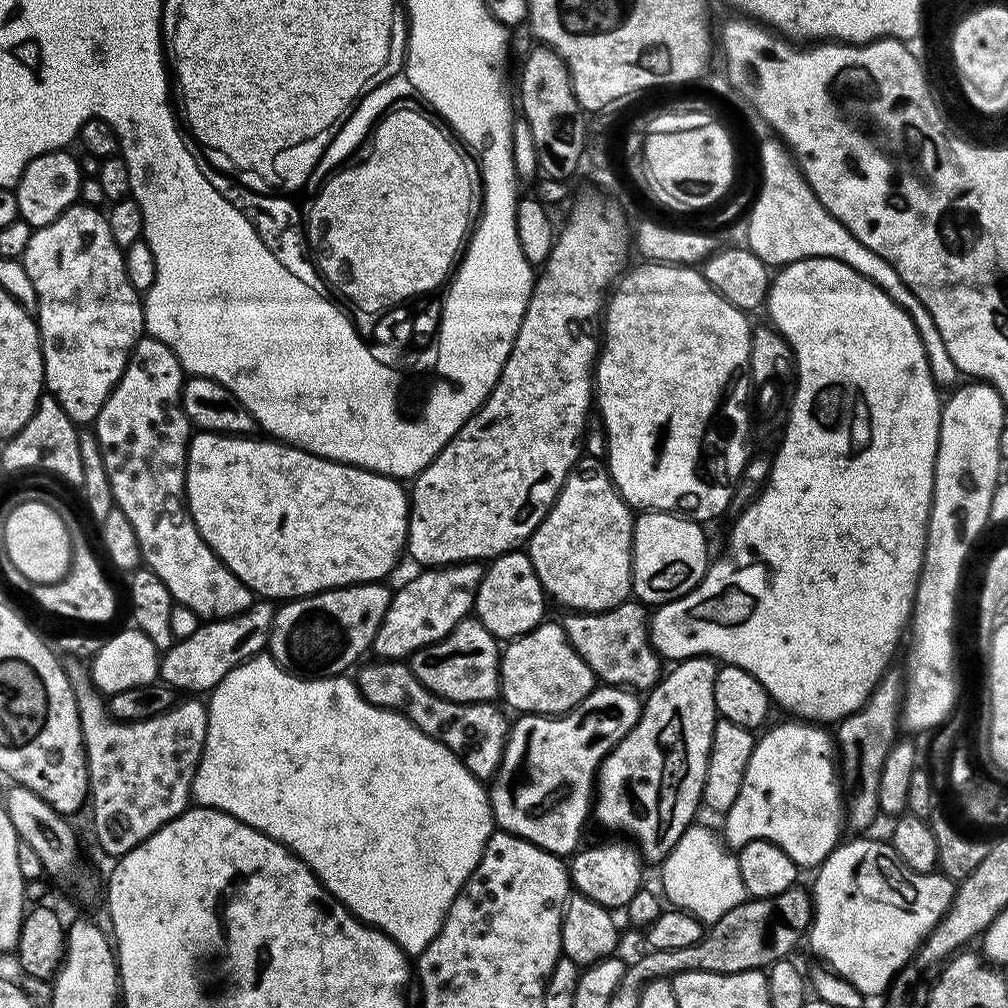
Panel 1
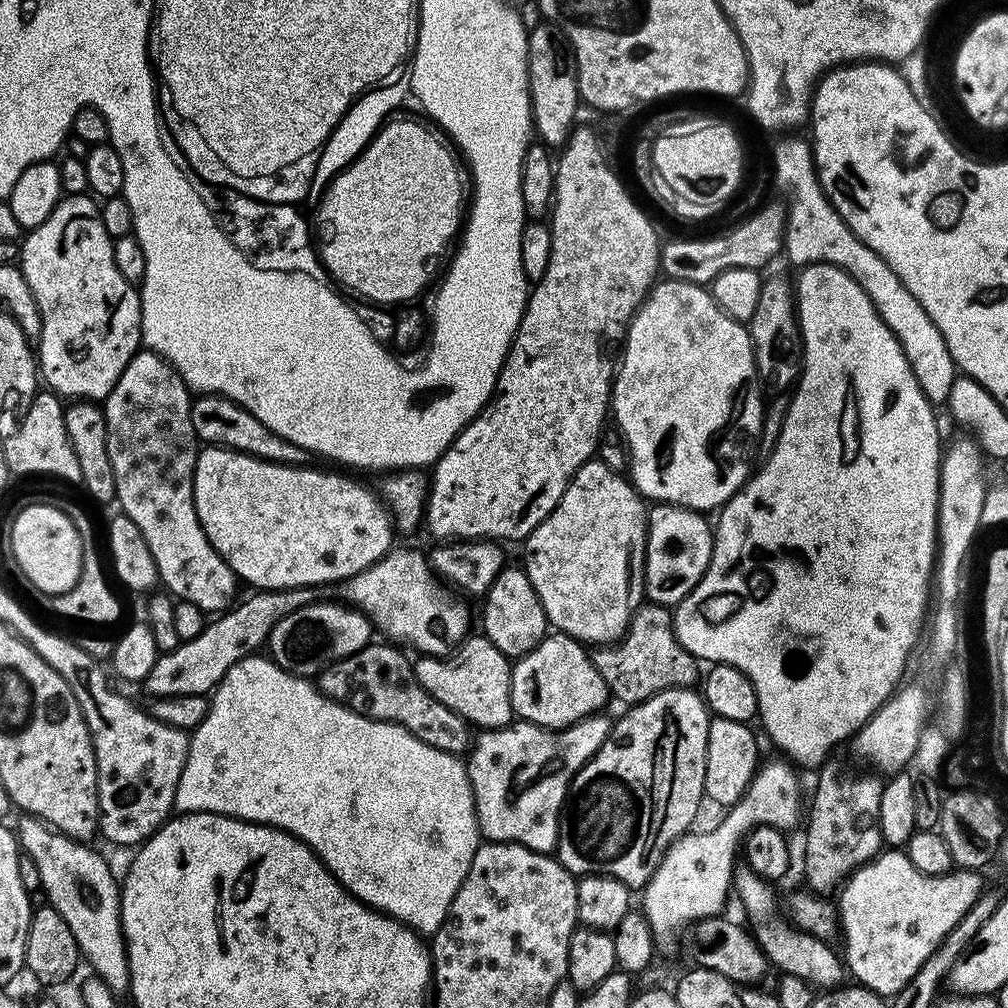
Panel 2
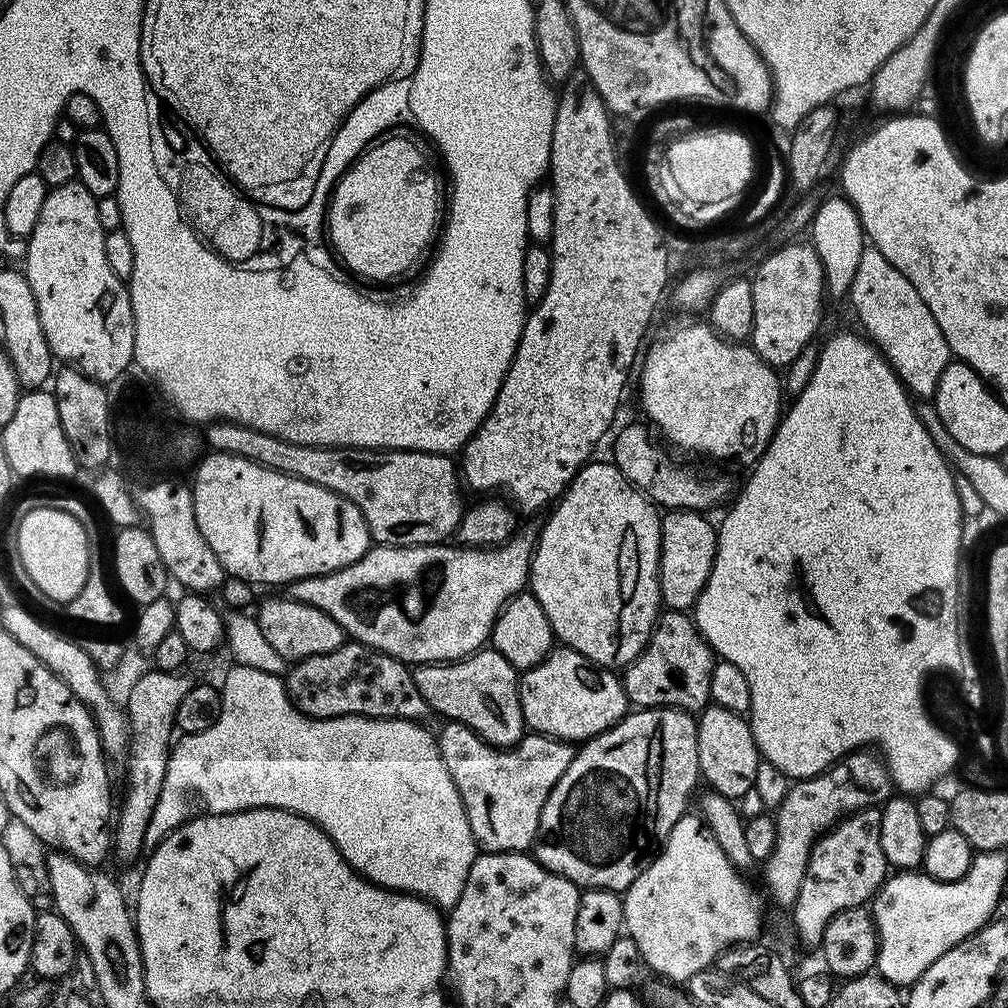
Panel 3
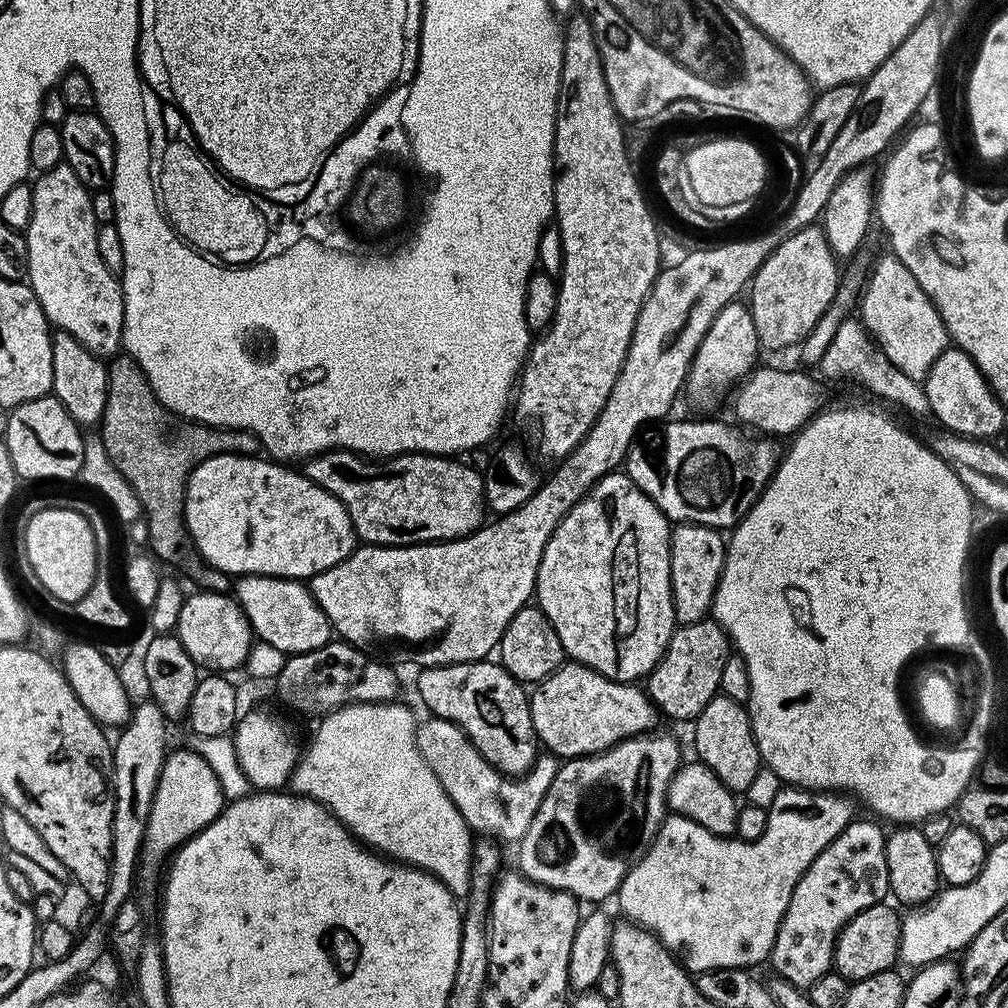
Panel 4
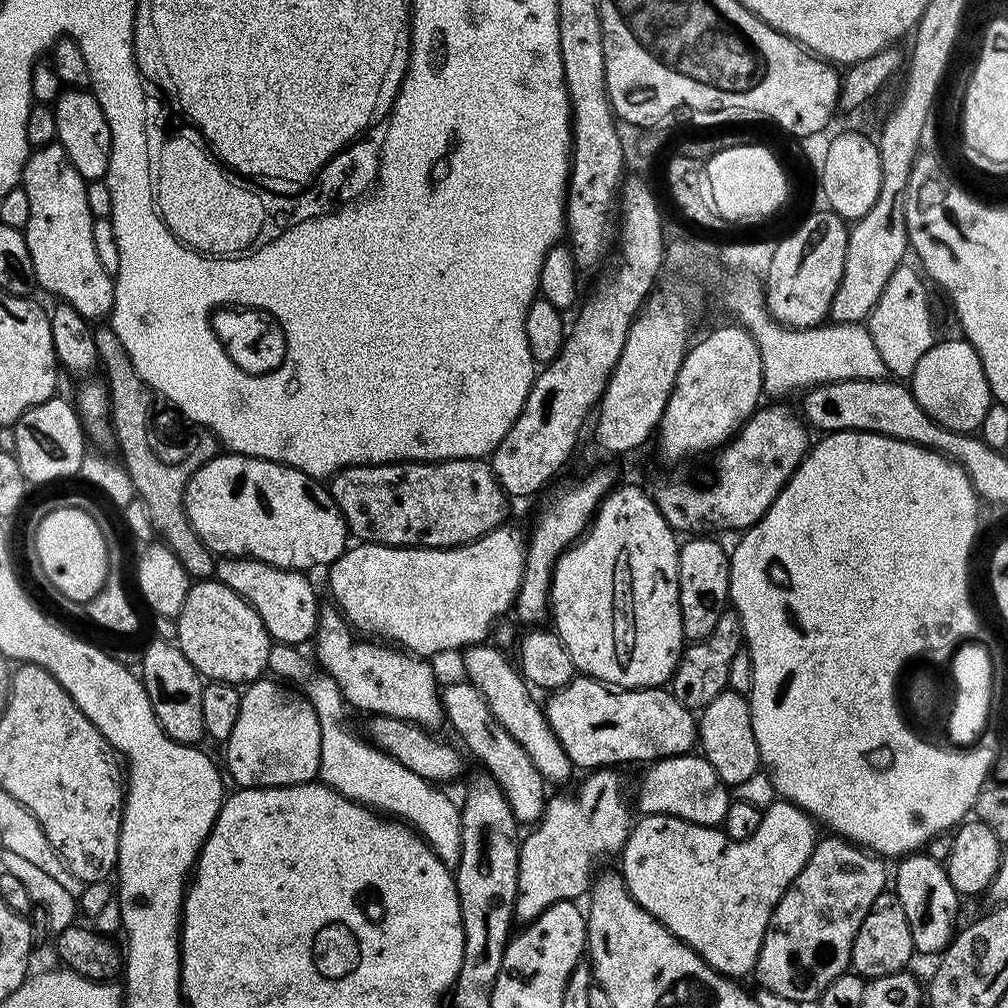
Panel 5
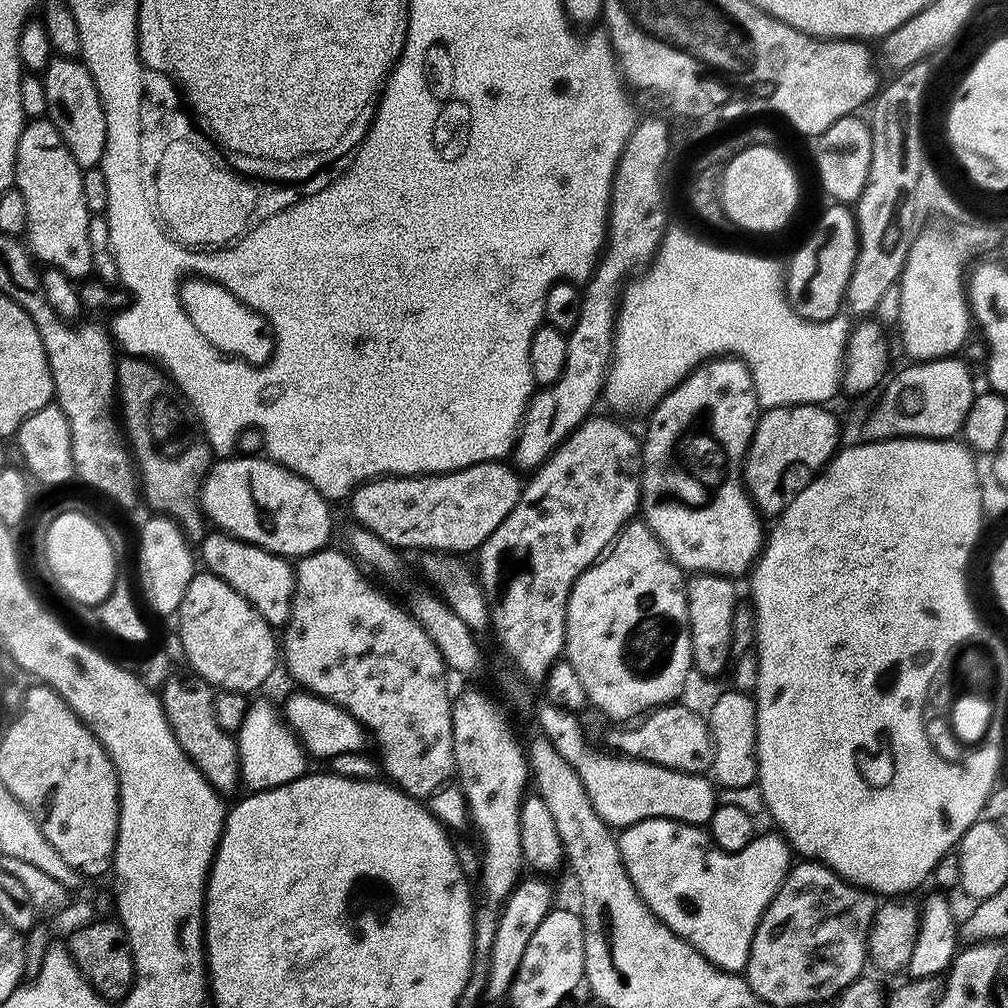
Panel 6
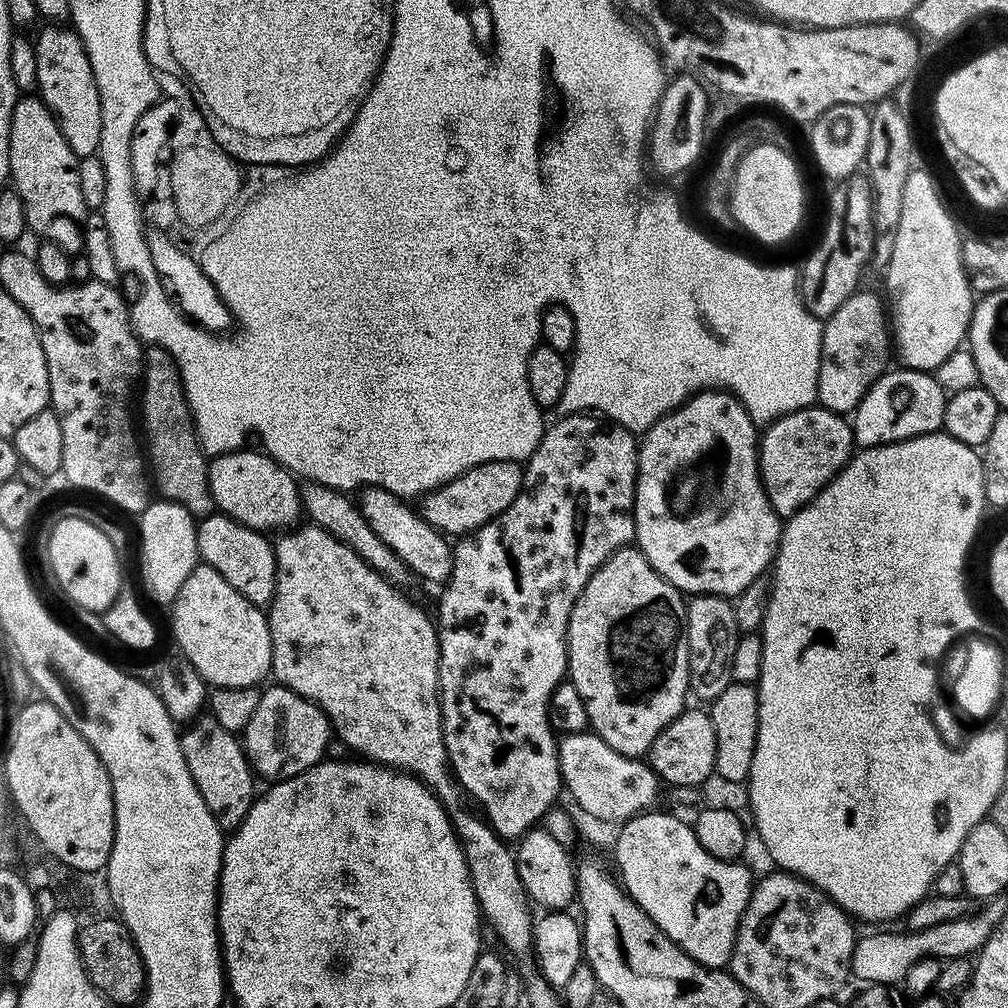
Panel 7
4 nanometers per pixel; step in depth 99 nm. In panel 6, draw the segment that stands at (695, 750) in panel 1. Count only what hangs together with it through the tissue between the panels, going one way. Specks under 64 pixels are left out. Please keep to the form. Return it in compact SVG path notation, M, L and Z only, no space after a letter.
M544 878L532 879L536 880L521 879L499 909L494 930L494 946L490 946L490 954L486 958L488 973L482 976L484 996L487 999L501 1001L505 999L510 982L514 980L518 962L522 962L522 954L530 942L530 934L538 930L542 918L546 918L546 914L553 907L551 886L546 881L540 880Z

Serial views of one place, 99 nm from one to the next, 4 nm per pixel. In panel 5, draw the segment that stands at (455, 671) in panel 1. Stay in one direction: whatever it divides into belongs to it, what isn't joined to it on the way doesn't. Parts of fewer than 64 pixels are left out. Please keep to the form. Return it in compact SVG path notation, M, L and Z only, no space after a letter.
M467 682L443 685L442 703L447 723L452 723L453 730L464 739L465 746L488 767L485 768L487 775L493 776L504 791L517 825L535 825L544 815L546 781L542 774L538 774L538 766L530 762L530 754L526 754L526 750L494 718L486 698L482 698L474 685Z

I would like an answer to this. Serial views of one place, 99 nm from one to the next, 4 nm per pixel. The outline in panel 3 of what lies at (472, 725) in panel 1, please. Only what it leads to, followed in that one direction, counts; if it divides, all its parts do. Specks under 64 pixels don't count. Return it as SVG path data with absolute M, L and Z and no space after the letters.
M345 642L330 654L314 654L291 665L282 687L304 716L329 720L335 716L366 716L382 720L423 721L430 709L418 690L412 668L404 661L365 644Z

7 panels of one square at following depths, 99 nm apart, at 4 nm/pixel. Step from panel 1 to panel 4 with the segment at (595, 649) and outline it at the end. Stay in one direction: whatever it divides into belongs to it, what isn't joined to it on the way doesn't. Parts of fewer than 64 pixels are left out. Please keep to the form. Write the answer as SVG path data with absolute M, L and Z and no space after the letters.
M705 618L693 624L681 624L673 632L658 666L646 677L646 691L661 717L695 722L698 714L720 692L722 669L733 655L732 641L724 633L720 623Z

